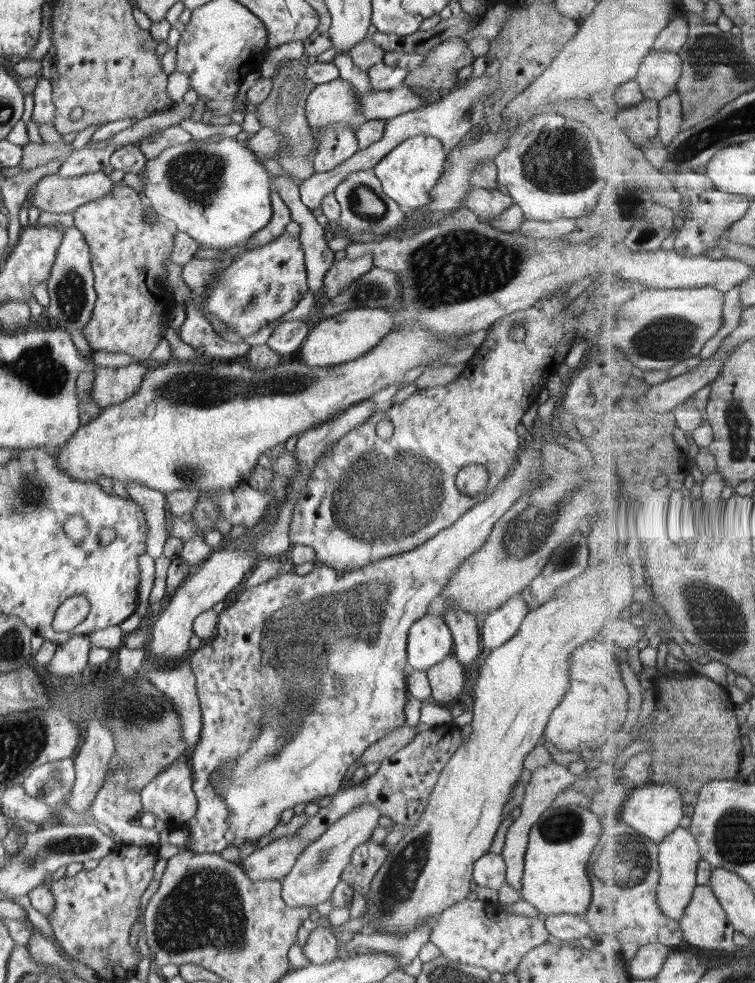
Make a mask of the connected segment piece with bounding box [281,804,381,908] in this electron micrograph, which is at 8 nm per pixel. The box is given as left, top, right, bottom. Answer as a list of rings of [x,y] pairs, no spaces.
[[[362,804],[342,816],[328,827],[314,843],[311,843],[296,860],[292,870],[282,878],[282,898],[288,908],[316,907],[332,896],[332,890],[340,882],[342,871],[352,859],[356,847],[366,843],[378,828],[381,812],[372,804]]]

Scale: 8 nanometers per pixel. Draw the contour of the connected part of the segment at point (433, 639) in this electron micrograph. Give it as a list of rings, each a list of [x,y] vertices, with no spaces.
[[[427,612],[408,631],[408,671],[427,671],[452,655],[454,645],[450,627],[445,620],[436,613]]]

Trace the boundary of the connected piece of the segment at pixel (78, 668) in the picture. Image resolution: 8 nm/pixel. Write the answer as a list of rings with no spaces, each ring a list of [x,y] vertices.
[[[88,634],[73,635],[66,642],[57,645],[53,658],[45,667],[54,676],[79,674],[88,666],[91,645]]]

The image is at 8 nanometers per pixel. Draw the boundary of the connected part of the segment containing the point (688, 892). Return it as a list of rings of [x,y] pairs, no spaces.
[[[682,826],[675,830],[670,837],[660,843],[660,859],[662,863],[662,884],[659,886],[659,899],[662,910],[674,920],[682,921],[688,906],[694,900],[699,883],[699,870],[705,856],[702,854],[700,840],[691,828]]]

